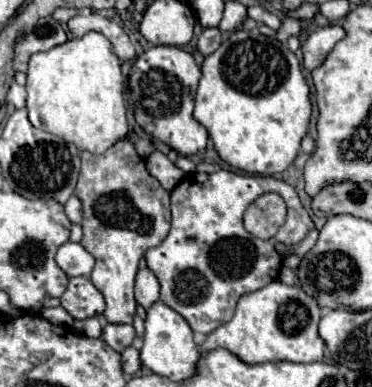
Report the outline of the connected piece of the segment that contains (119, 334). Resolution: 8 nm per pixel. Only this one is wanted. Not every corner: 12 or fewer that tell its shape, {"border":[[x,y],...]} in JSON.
{"border":[[108,323],[102,339],[118,353],[130,347],[132,325]]}

